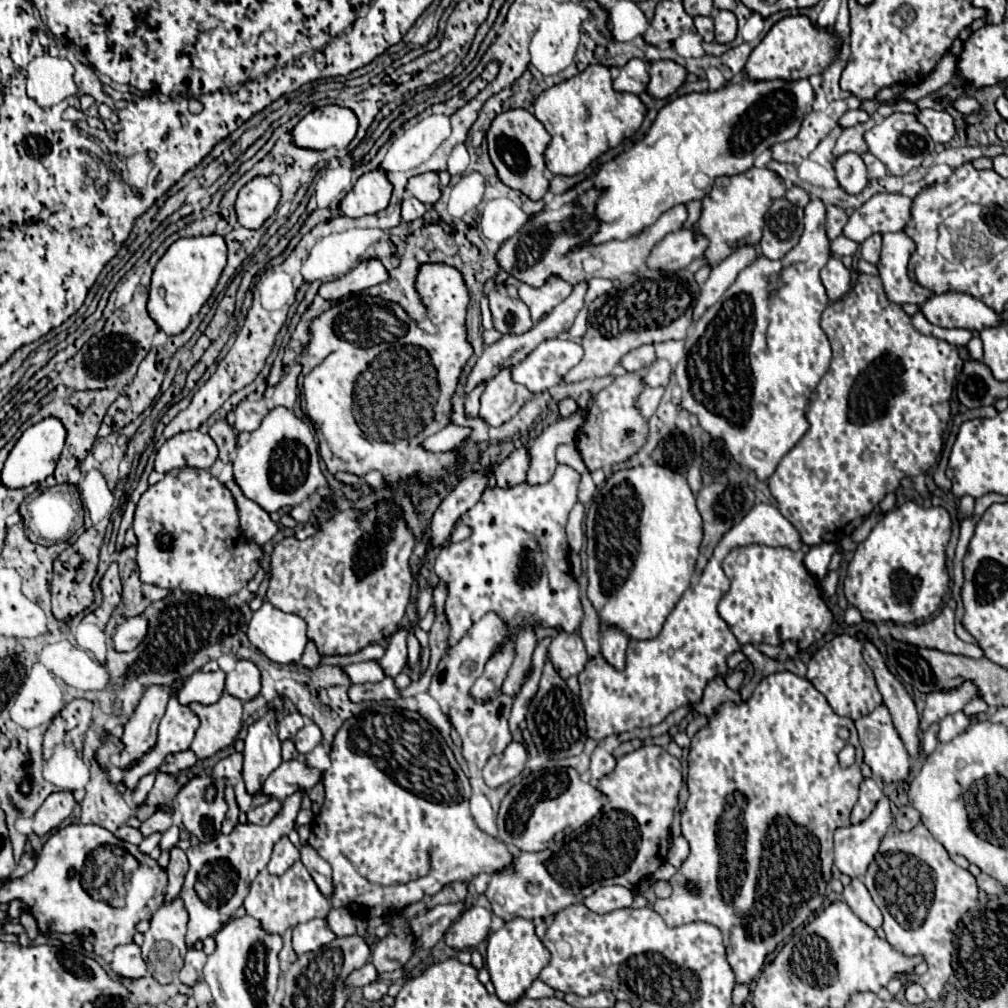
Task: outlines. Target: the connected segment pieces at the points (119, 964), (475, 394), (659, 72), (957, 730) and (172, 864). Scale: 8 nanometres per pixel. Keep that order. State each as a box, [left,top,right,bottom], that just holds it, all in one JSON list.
[[111,942,147,978],[465,382,487,416],[647,60,687,98],[939,712,971,742],[165,846,187,902]]

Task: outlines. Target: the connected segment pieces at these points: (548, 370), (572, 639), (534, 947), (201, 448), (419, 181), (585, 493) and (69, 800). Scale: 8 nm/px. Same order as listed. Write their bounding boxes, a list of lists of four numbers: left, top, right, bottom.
[[513,338,583,392],[549,632,587,678],[485,918,551,1004],[155,430,217,474],[407,172,441,204],[579,472,595,504],[33,792,75,836]]

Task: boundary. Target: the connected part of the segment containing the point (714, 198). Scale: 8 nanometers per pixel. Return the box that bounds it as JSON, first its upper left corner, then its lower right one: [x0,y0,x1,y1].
[695,168,785,266]

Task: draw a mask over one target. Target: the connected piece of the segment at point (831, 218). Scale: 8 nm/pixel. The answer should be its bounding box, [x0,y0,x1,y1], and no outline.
[827,206,847,240]

